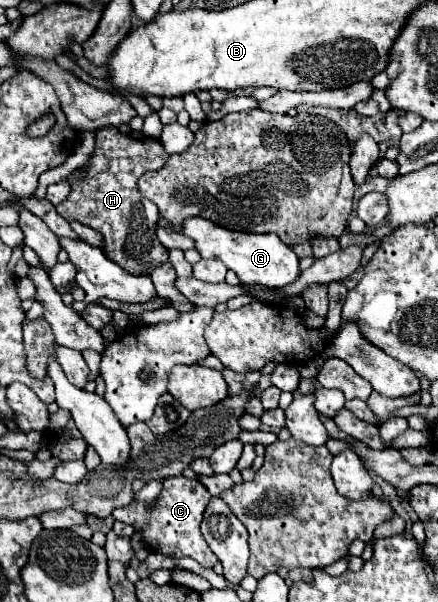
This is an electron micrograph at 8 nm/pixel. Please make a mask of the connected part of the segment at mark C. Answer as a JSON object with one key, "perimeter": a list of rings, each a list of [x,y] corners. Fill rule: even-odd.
{"perimeter":[[[197,475],[197,481],[195,479],[187,479],[187,477],[171,477],[171,479],[165,479],[163,481],[163,489],[161,489],[161,495],[159,495],[159,501],[155,503],[155,507],[149,511],[147,503],[129,503],[125,507],[119,507],[115,509],[111,515],[117,519],[117,521],[123,521],[123,523],[129,523],[133,525],[135,529],[143,531],[145,535],[145,543],[149,545],[151,551],[157,551],[157,553],[163,553],[167,557],[191,557],[195,561],[199,561],[203,567],[213,567],[217,563],[217,557],[215,553],[207,547],[201,531],[199,531],[199,525],[201,525],[201,519],[203,519],[203,511],[211,499],[211,495],[221,495],[223,491],[231,489],[233,487],[233,481],[229,475]]]}

